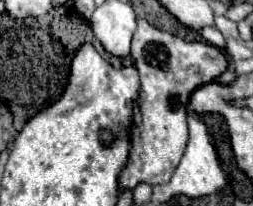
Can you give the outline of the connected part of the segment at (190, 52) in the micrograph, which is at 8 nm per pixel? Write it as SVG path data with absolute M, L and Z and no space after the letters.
M137 18L131 56L135 58L141 76L141 126L133 126L131 154L119 176L119 186L123 190L133 190L141 182L155 186L171 180L171 174L187 148L187 102L191 92L197 86L219 78L229 66L221 48L207 42L185 42L175 34L157 30L143 18Z

